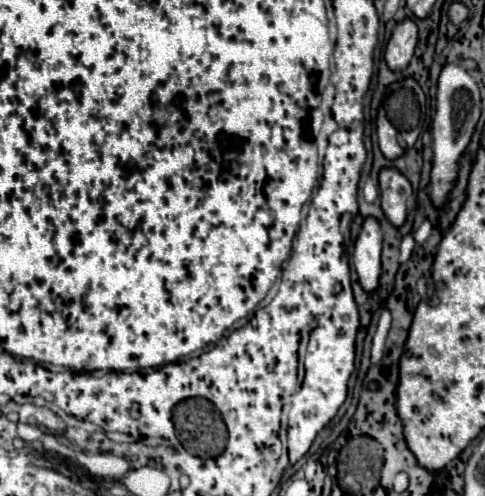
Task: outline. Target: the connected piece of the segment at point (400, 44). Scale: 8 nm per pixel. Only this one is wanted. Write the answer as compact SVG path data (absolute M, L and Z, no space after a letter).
M406 17L404 21L400 21L394 27L390 41L386 45L384 59L386 59L388 67L390 69L404 69L414 55L416 43L418 43L418 27L410 17Z

